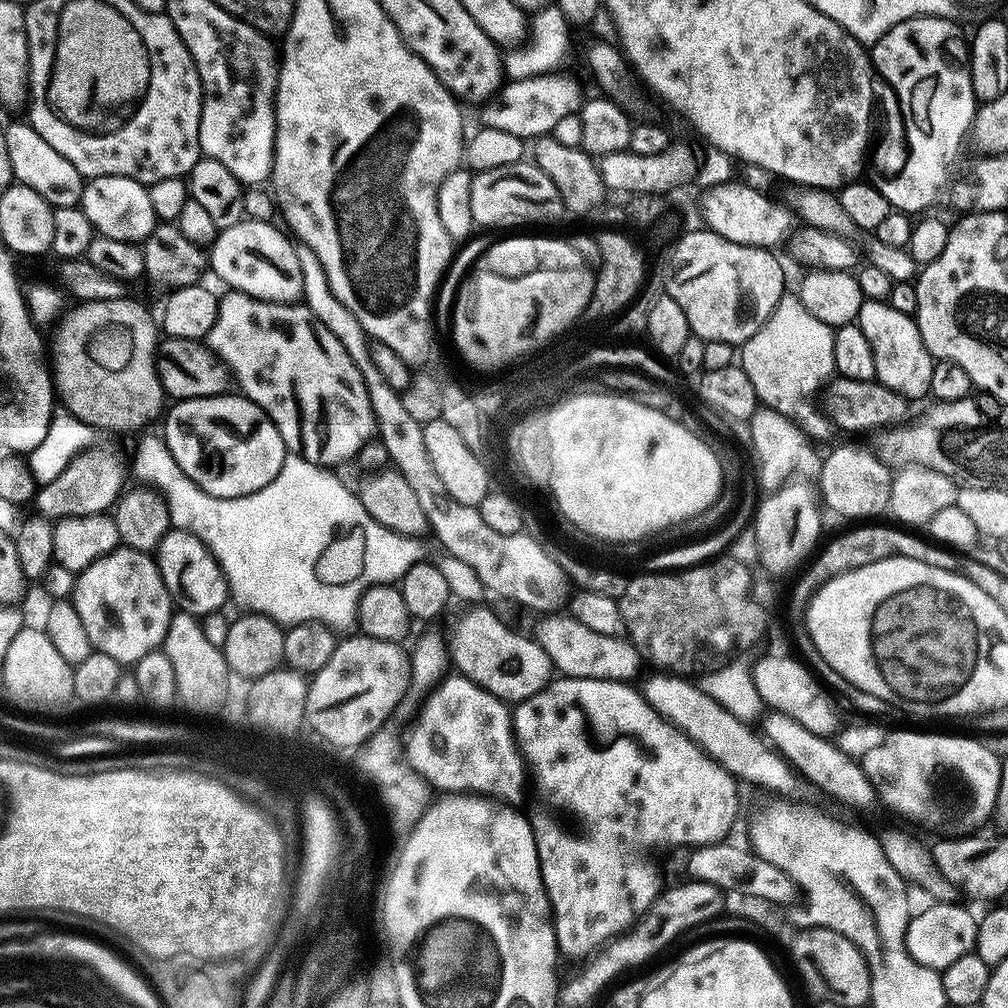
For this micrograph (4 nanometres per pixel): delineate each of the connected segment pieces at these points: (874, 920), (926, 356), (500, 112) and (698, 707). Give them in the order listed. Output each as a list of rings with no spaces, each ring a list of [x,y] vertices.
[[[778,800],[753,820],[748,844],[756,856],[787,873],[807,897],[824,900],[806,902],[812,914],[798,918],[798,926],[832,929],[860,947],[871,970],[871,1000],[876,997],[880,968],[888,968],[888,964],[908,968],[916,962],[905,945],[912,916],[909,889],[887,861],[874,834],[845,825],[812,804]]]
[[[865,300],[860,308],[858,323],[870,350],[874,350],[876,380],[894,390],[899,396],[915,402],[919,396],[928,396],[932,386],[934,358],[922,342],[915,319],[909,313],[899,312],[882,300]]]
[[[555,70],[536,76],[528,74],[525,80],[505,83],[495,99],[483,105],[484,113],[479,123],[485,128],[506,130],[521,138],[540,138],[551,133],[559,119],[573,115],[584,100],[579,84],[572,77],[560,73]]]
[[[660,674],[647,680],[642,695],[652,709],[682,728],[703,750],[719,761],[737,779],[745,777],[764,788],[782,788],[789,784],[787,763],[780,754],[770,749],[765,741],[752,734],[747,723],[738,720],[720,703],[708,696],[699,685],[676,676]]]

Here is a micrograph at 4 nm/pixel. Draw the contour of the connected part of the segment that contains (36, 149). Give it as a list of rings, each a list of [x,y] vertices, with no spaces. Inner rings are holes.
[[[27,122],[12,124],[2,132],[2,138],[6,142],[13,177],[19,183],[30,186],[30,190],[34,190],[56,208],[79,205],[85,185],[80,171],[69,160],[62,158],[62,154],[58,154],[58,150],[54,150],[54,146],[50,146],[50,142],[46,142],[46,138],[42,138],[31,124]]]

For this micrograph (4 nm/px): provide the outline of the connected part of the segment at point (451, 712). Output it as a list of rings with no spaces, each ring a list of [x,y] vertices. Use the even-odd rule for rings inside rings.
[[[462,675],[450,676],[441,679],[423,703],[420,716],[422,720],[415,721],[416,729],[413,730],[412,737],[406,740],[408,760],[433,789],[441,788],[441,793],[485,794],[509,806],[520,806],[524,800],[526,765],[515,743],[509,705]]]

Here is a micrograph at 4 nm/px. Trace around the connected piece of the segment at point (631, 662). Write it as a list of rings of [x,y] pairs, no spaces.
[[[575,615],[548,616],[534,631],[542,650],[550,654],[552,667],[561,677],[574,680],[618,680],[635,681],[640,672],[640,652],[628,641],[628,638],[598,634],[590,630]]]

